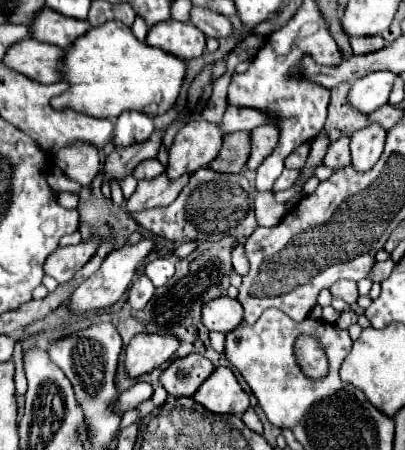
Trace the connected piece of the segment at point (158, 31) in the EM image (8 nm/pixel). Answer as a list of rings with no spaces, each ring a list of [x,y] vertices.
[[[170,19],[168,23],[158,23],[148,31],[146,43],[158,47],[178,59],[190,61],[200,57],[206,47],[206,37],[192,23],[180,23]]]

